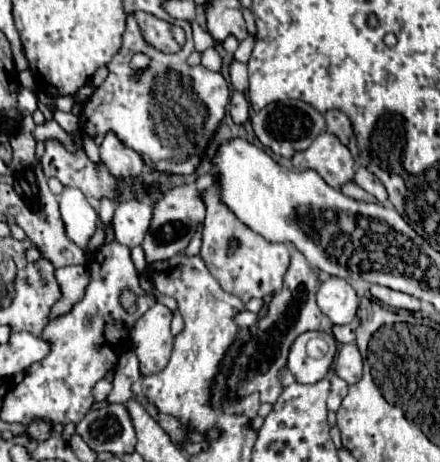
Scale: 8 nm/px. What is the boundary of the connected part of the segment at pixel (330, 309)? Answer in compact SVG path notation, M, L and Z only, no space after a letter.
M329 277L319 285L317 305L335 325L345 325L357 315L359 297L351 283L339 277Z

